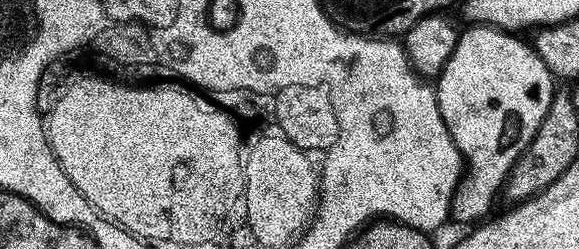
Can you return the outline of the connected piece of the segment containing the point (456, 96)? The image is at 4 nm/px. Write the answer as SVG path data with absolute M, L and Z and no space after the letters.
M473 25L470 31L460 32L457 45L451 57L445 62L441 74L436 76L435 90L437 104L443 121L449 126L451 137L459 149L464 166L467 170L463 175L463 187L473 195L454 194L451 204L451 215L461 223L480 220L490 214L489 206L493 198L505 186L505 180L517 158L529 147L535 137L543 117L547 117L549 106L555 94L555 80L552 73L543 65L543 61L528 42L525 43L516 34L502 31L488 25Z

